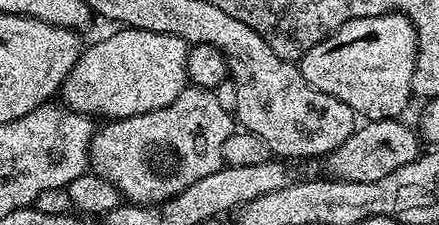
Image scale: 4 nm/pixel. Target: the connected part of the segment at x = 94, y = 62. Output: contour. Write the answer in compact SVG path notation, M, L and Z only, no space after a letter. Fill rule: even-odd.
M127 28L117 31L81 49L80 58L70 68L62 87L62 102L69 110L96 120L129 118L166 108L189 85L189 43L183 38Z

